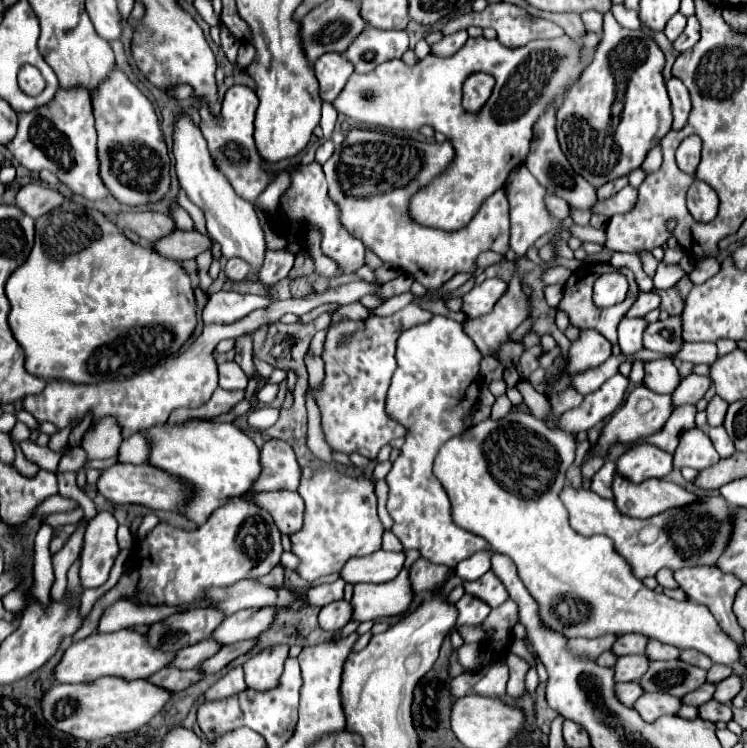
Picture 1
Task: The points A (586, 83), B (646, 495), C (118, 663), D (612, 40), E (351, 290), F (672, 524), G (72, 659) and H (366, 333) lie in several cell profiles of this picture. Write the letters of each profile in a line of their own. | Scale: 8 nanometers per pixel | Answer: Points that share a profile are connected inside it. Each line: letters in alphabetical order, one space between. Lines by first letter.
A D
B
C G
E
F
H

